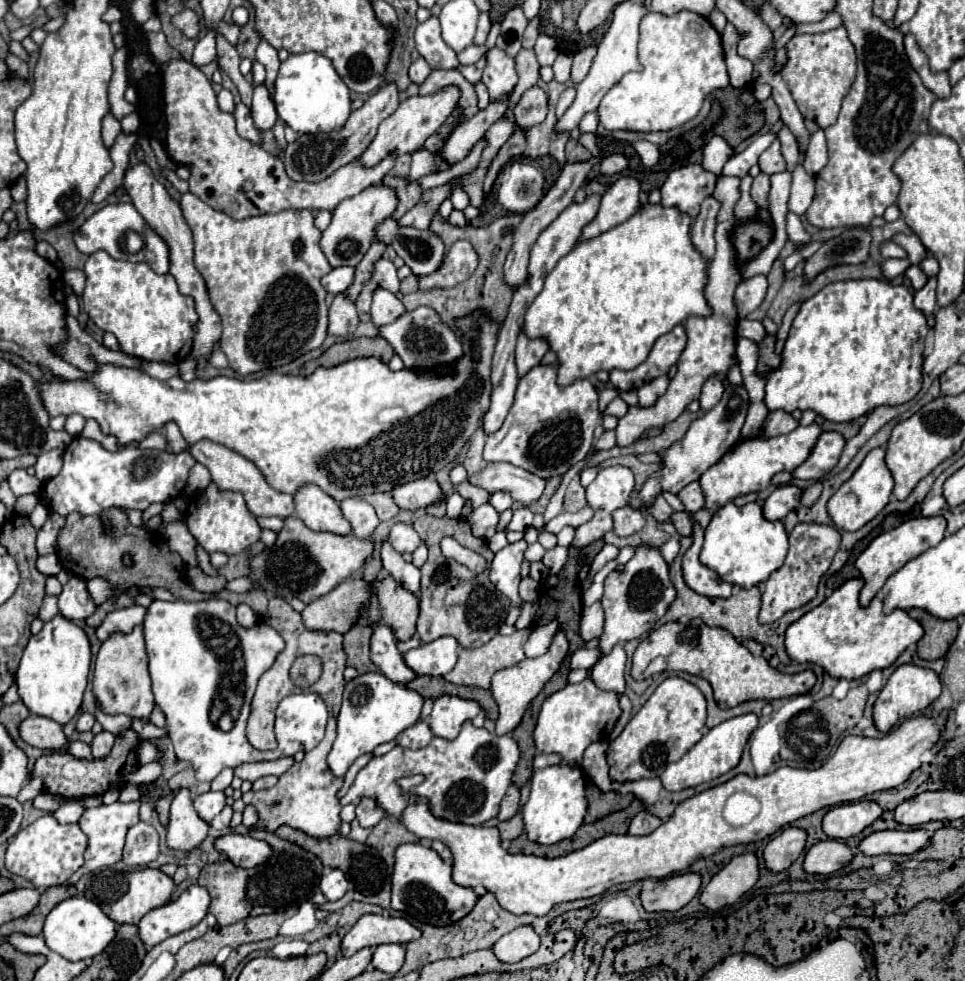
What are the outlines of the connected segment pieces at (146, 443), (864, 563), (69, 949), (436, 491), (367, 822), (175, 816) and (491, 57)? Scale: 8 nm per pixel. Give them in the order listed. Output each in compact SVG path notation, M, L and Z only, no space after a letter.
M155 432L155 436L147 436L147 440L143 440L141 446L151 448L151 450L167 450L167 440L163 432Z
M935 516L935 518L911 518L907 522L903 522L901 526L889 530L889 532L883 532L881 536L877 536L863 552L861 556L857 558L855 566L859 568L863 580L865 580L865 586L861 590L861 606L867 608L871 598L875 598L875 594L881 590L881 586L885 584L885 580L897 572L901 566L905 566L909 560L913 560L915 556L919 556L921 552L925 552L927 548L931 546L937 546L943 536L945 536L945 528L947 528L947 522L945 518L941 516Z
M75 896L75 898L63 900L49 912L49 916L45 918L43 936L47 946L53 952L57 952L69 962L77 962L77 960L87 960L101 954L115 938L115 928L117 924L109 916L105 916L95 902Z
M419 478L393 488L393 500L399 508L417 510L441 500L441 488L433 478Z
M361 800L361 804L357 806L357 820L363 828L377 826L381 818L383 818L383 812L379 812L379 808L371 804L371 800Z
M179 788L171 800L169 824L167 824L167 846L173 850L189 852L207 838L209 826L193 810L193 802L187 788Z
M491 48L487 52L487 66L483 72L483 82L489 90L489 102L497 102L509 96L517 84L515 62L503 50Z

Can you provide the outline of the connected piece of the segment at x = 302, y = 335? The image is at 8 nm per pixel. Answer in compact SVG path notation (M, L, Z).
M187 192L179 200L183 216L193 232L195 268L201 272L211 304L221 316L221 350L237 374L251 374L293 362L309 350L319 348L327 338L327 304L321 278L331 272L319 248L321 232L313 226L311 210L283 210L247 220L233 220L213 210L195 194Z

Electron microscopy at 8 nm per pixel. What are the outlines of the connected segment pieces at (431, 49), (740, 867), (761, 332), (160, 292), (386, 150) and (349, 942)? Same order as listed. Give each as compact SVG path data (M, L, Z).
M431 16L421 22L415 30L415 44L419 54L427 60L431 68L457 68L457 54L443 42L439 18Z
M755 854L735 856L721 872L717 872L711 882L701 892L701 904L719 910L723 906L735 904L747 890L759 880L759 860Z
M743 318L743 320L739 320L739 324L737 324L737 336L741 336L741 338L759 342L759 340L763 340L765 334L767 334L767 332L765 332L765 328L763 328L761 322L753 322L753 320Z
M95 252L87 258L85 262L85 292L83 292L83 306L89 318L103 330L111 332L117 336L123 352L135 354L145 360L157 360L157 362L167 362L167 364L177 364L183 358L189 356L193 348L193 336L195 330L193 326L199 322L197 312L195 312L195 302L191 296L183 296L177 290L177 282L171 274L155 274L145 262L123 262L111 258L107 252Z
M445 86L443 90L439 90L431 96L411 96L405 102L401 102L399 108L379 124L375 140L369 144L369 148L359 158L361 164L375 166L379 160L383 160L391 152L395 152L397 156L415 152L449 118L449 114L455 110L455 106L459 102L459 96L461 96L461 90L457 86Z
M367 914L357 920L357 924L343 936L341 954L353 956L365 946L379 944L407 944L419 938L419 930L411 926L405 918L385 918L379 914Z

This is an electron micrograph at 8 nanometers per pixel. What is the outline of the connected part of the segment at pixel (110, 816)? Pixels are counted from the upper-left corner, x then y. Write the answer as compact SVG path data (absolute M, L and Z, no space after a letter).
M141 800L135 802L113 802L113 804L99 804L95 808L87 808L83 816L79 818L79 828L87 836L87 850L85 850L85 862L83 866L71 876L69 884L75 884L83 874L93 872L101 866L111 866L121 860L123 844L125 844L125 834L131 826L139 822L139 806Z

